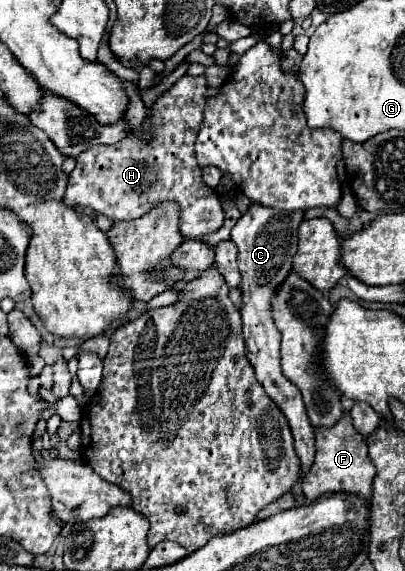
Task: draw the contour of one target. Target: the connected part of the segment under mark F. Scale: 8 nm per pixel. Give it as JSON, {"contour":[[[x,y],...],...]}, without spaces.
{"contour":[[[345,413],[345,417],[333,429],[315,429],[315,439],[317,439],[315,463],[313,469],[301,481],[301,489],[305,493],[307,503],[313,503],[325,493],[349,493],[357,495],[359,499],[363,497],[363,501],[369,501],[377,469],[369,461],[367,443],[363,435],[353,427],[349,413]]]}

